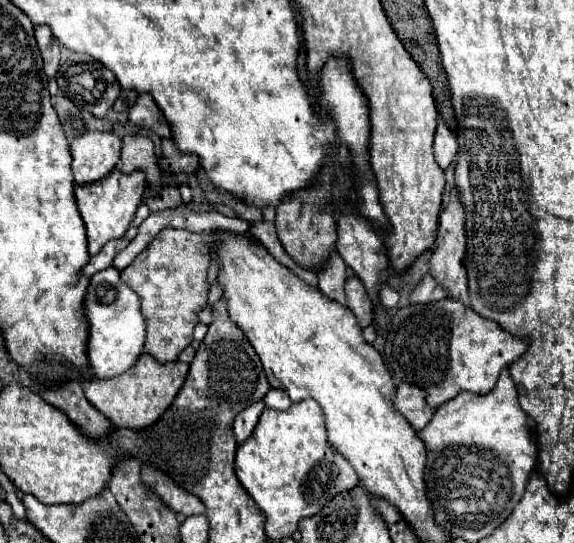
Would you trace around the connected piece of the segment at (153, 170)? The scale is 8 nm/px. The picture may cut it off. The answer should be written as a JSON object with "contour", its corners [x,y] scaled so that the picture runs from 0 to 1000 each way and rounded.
{"contour":[[[247,245],[220,249],[213,256],[213,282],[209,297],[202,300],[202,311],[213,319],[230,319],[244,311],[254,319],[261,344],[275,344],[272,337],[279,337],[279,308],[261,252]]]}

